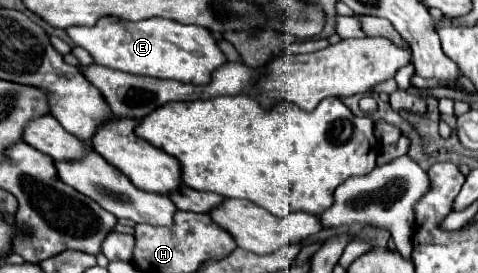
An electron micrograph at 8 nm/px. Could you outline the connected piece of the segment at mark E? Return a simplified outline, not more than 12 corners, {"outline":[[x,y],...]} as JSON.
{"outline":[[162,17],[68,27],[94,63],[206,85],[226,63],[208,29]]}

